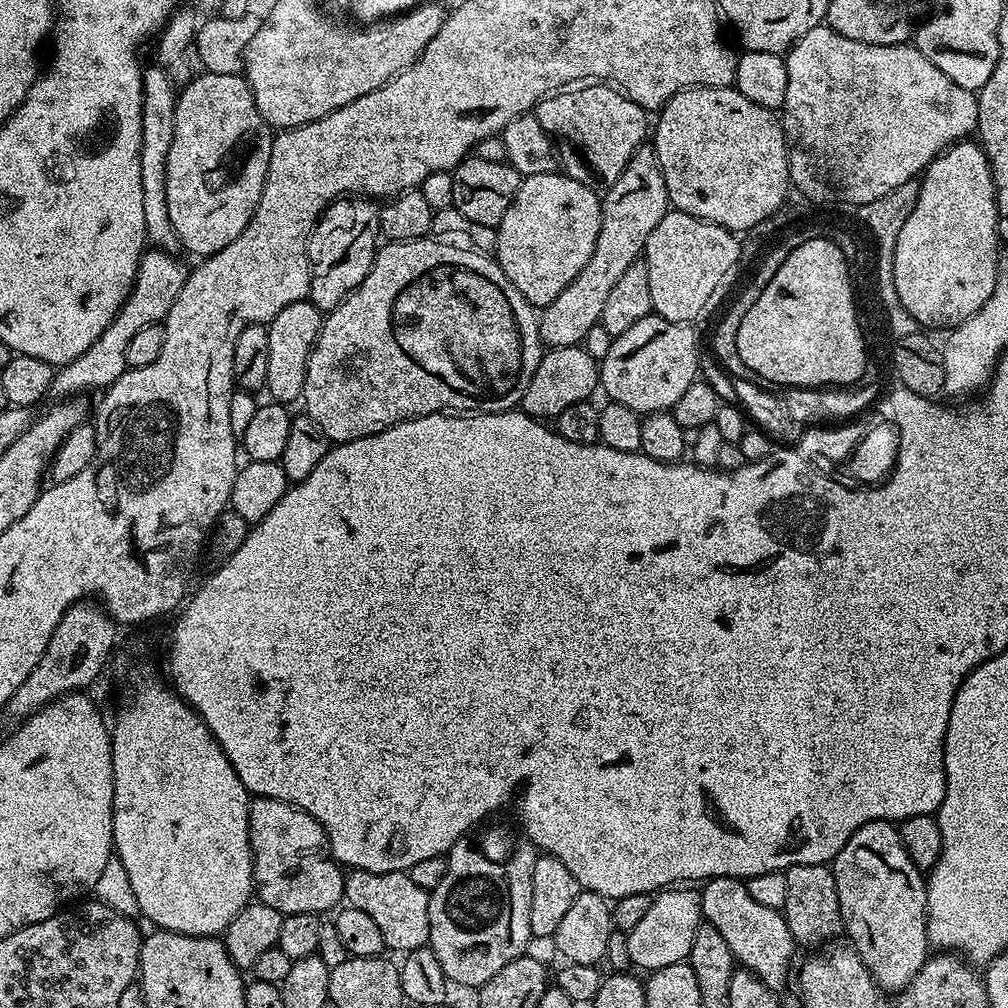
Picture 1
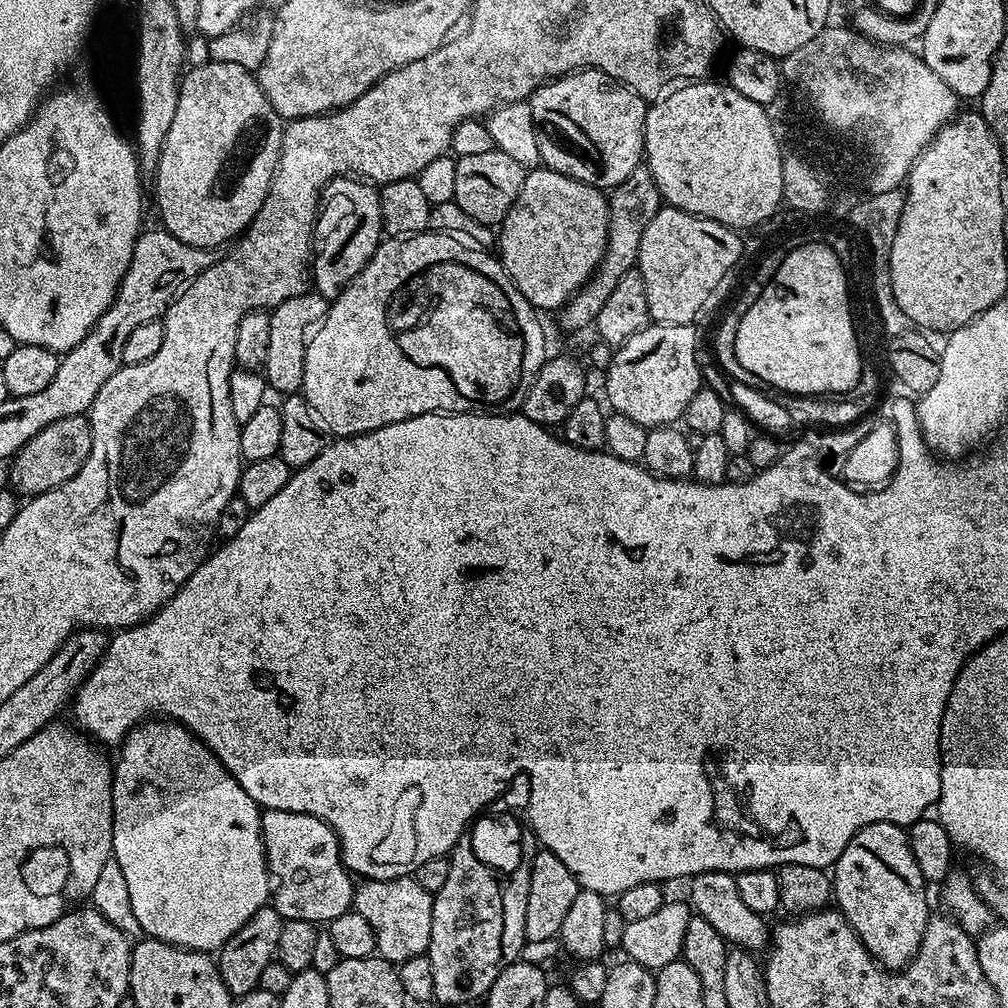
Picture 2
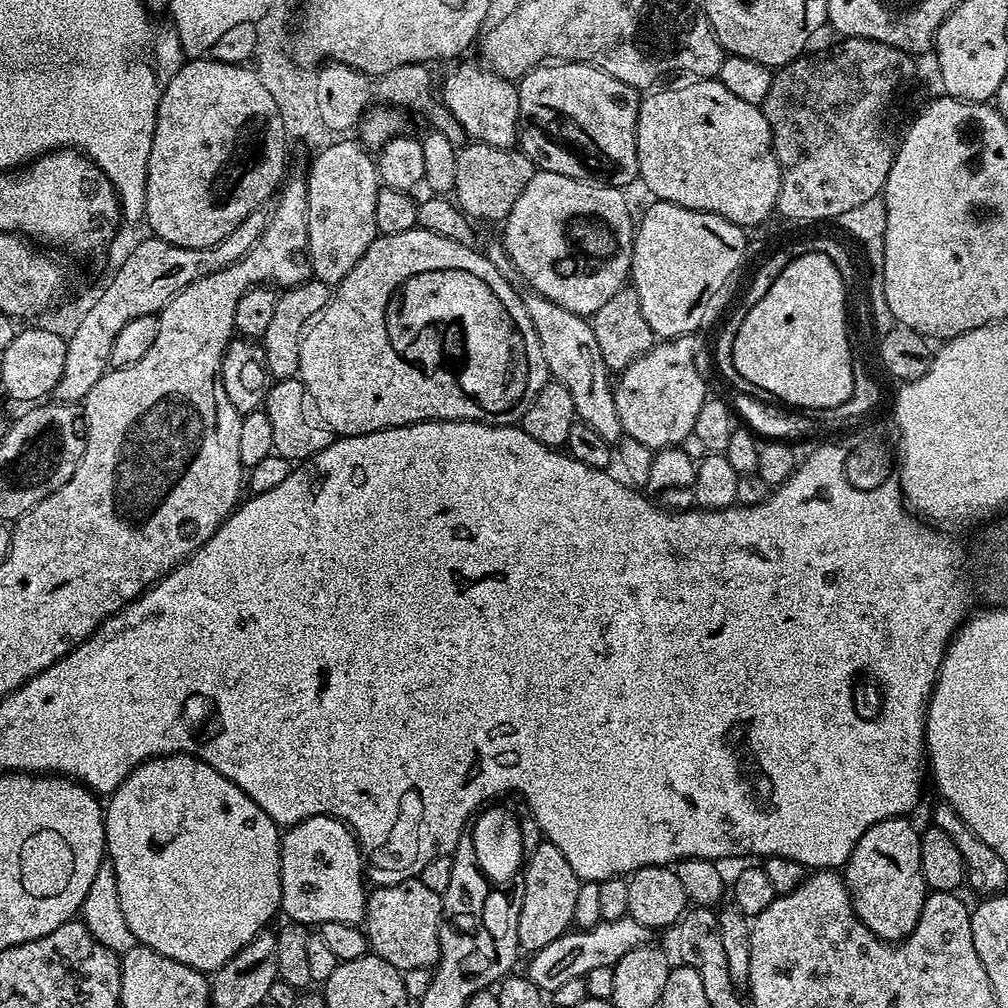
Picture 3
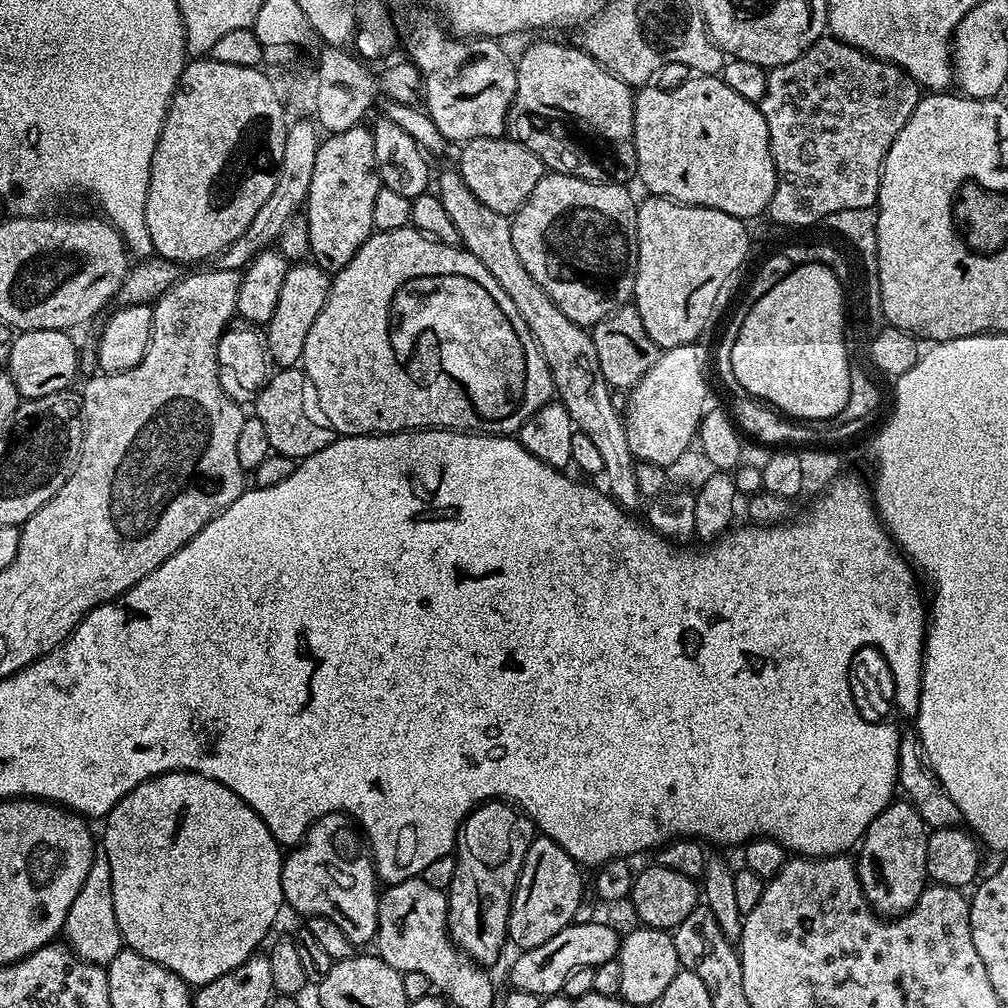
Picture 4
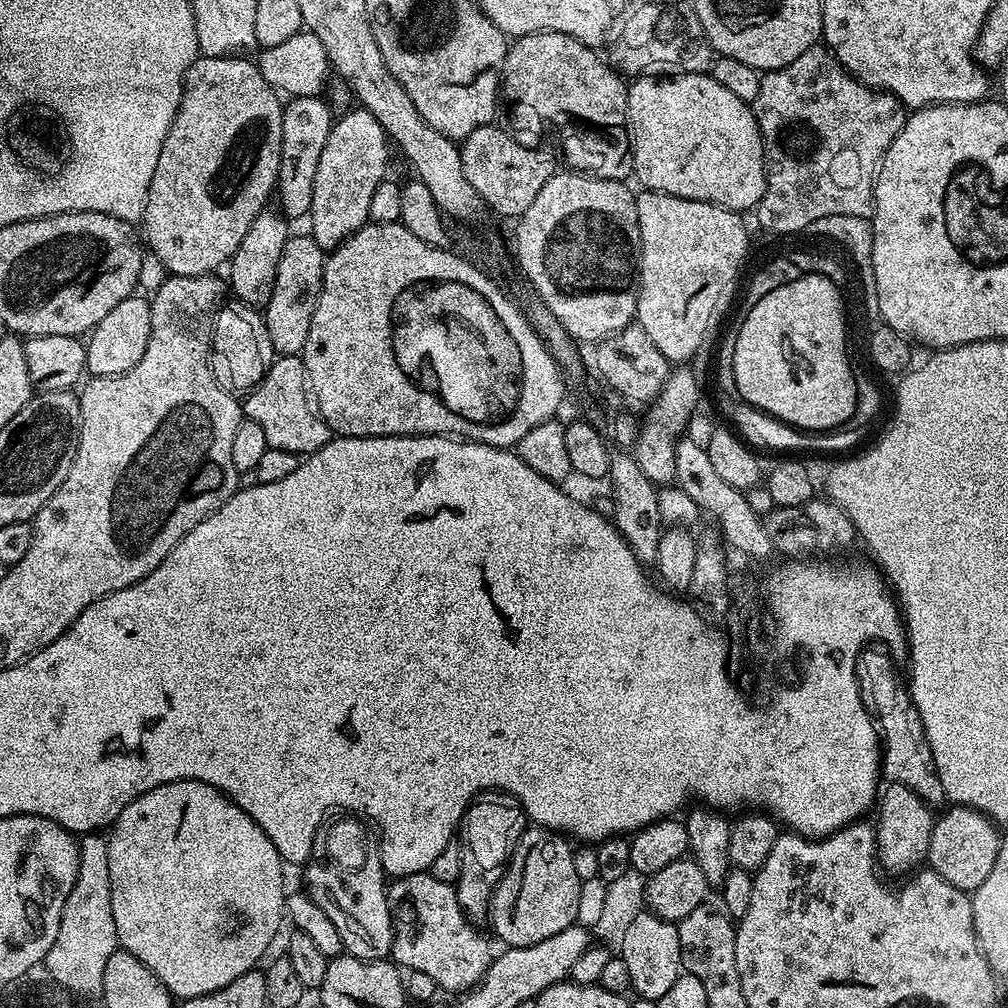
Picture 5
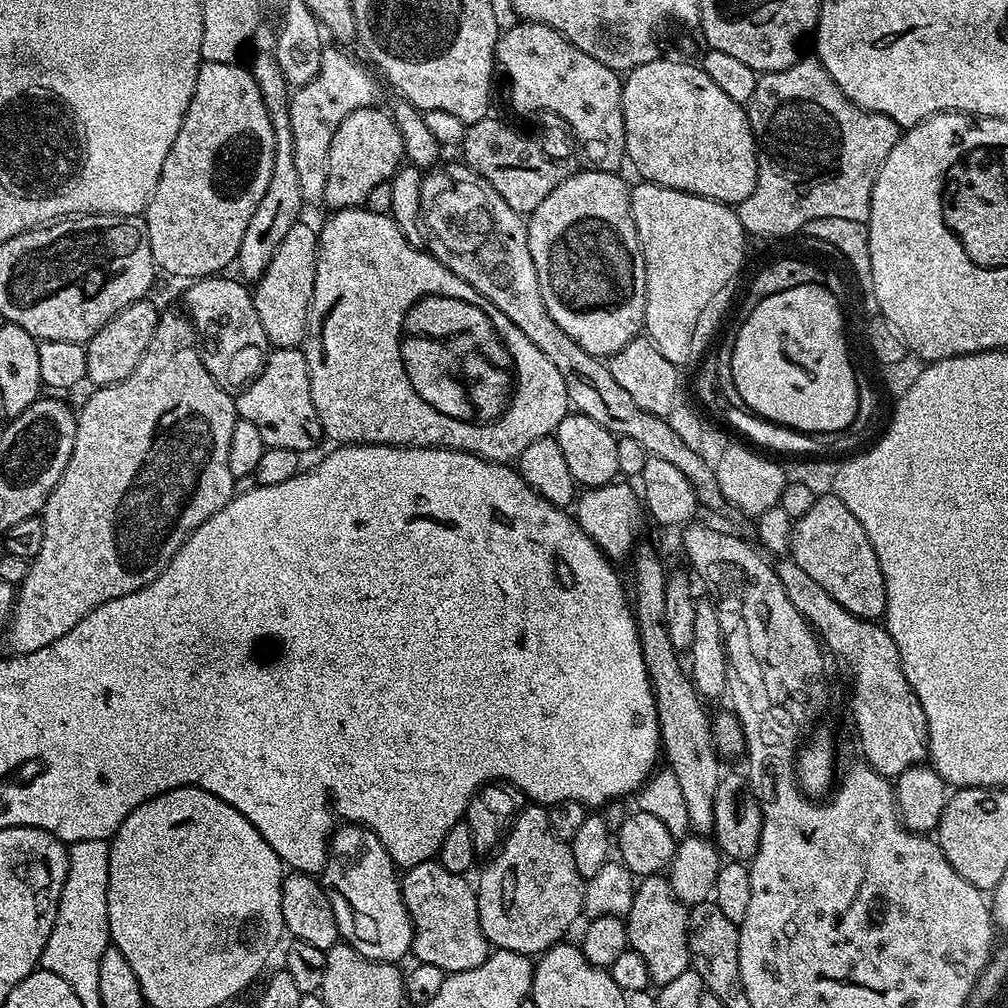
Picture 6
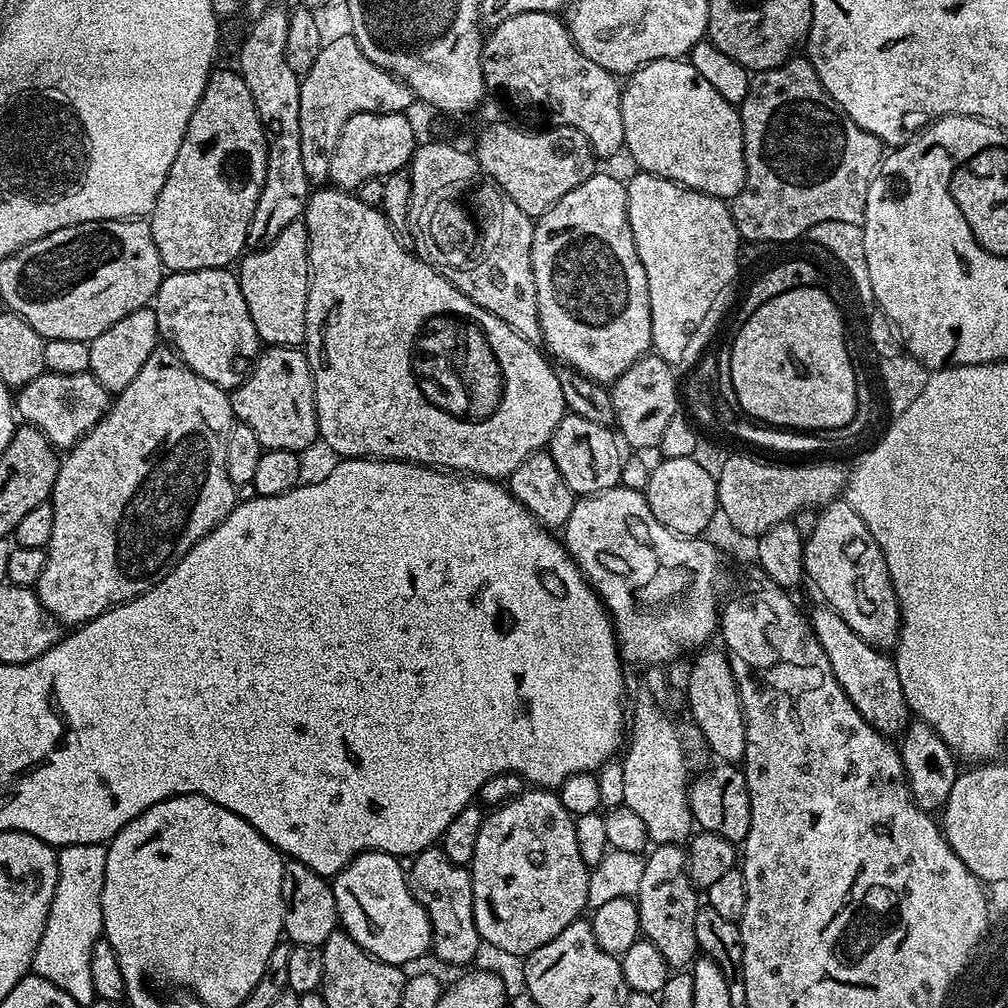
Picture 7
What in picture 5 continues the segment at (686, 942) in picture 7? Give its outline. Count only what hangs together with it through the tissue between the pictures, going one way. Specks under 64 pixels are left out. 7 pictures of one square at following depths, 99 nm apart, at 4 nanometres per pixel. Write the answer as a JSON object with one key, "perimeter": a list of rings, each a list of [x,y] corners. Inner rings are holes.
{"perimeter":[[[641,910],[623,936],[618,949],[622,962],[626,962],[626,970],[630,973],[631,991],[639,999],[658,1001],[680,975],[682,962],[682,946],[678,942],[678,927],[673,921],[658,918],[652,912]]]}

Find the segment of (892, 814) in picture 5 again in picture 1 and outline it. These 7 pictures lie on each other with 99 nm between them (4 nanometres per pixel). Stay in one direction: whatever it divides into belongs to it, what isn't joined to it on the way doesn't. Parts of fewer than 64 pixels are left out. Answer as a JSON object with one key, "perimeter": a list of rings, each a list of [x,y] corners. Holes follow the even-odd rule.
{"perimeter":[[[875,820],[848,837],[846,846],[830,862],[834,882],[838,886],[840,919],[843,931],[848,931],[851,947],[870,970],[877,986],[888,994],[898,994],[922,970],[930,955],[928,942],[928,907],[926,906],[926,876],[910,862],[906,846],[902,846],[899,827],[886,820]]]}

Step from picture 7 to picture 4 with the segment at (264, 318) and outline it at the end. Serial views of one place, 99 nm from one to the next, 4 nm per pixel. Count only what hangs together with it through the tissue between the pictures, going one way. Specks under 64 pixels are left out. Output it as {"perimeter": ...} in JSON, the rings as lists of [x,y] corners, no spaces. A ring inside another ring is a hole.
{"perimeter":[[[296,262],[289,267],[282,282],[282,291],[278,293],[278,307],[274,309],[274,318],[266,326],[268,355],[273,365],[291,368],[304,359],[306,334],[314,326],[314,318],[322,314],[322,306],[328,297],[330,287],[329,273],[314,262]]]}

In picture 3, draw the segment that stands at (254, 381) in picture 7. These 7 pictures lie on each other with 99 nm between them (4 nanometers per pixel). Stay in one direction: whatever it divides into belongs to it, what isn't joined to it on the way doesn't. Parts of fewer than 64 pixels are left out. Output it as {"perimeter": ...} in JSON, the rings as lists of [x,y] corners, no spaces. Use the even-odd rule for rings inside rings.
{"perimeter":[[[299,378],[276,380],[269,387],[262,411],[270,418],[270,427],[274,430],[274,452],[277,456],[293,462],[303,462],[326,450],[326,446],[333,442],[331,426],[326,422],[326,418],[322,418],[318,402],[314,402],[314,398]]]}

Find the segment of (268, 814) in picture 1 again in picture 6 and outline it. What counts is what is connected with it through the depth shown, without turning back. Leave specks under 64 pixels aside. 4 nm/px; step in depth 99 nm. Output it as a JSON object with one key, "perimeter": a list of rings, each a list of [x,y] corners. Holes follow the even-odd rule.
{"perimeter":[[[356,822],[339,826],[326,848],[322,883],[343,943],[371,960],[400,962],[412,946],[412,919],[402,902],[397,865],[368,828]]]}

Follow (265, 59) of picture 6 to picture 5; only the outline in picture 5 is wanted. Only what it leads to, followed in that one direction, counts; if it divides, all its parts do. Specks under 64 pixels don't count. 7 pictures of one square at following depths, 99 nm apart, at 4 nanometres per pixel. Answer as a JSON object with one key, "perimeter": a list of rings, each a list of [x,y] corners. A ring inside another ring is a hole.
{"perimeter":[[[275,207],[263,208],[258,218],[254,218],[252,228],[246,234],[246,238],[242,238],[227,269],[230,292],[241,300],[237,300],[241,305],[252,310],[263,310],[270,302],[270,294],[274,294],[274,278],[278,274],[278,262],[282,258],[282,250],[286,246],[289,235],[288,220],[284,213]]]}

